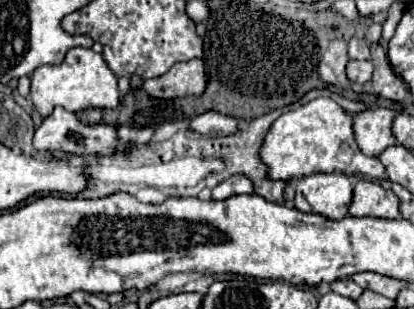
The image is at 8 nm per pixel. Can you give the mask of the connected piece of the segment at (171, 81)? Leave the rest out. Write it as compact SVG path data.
M203 60L179 62L169 68L163 76L143 82L143 88L153 98L181 98L181 96L199 96L207 84Z

